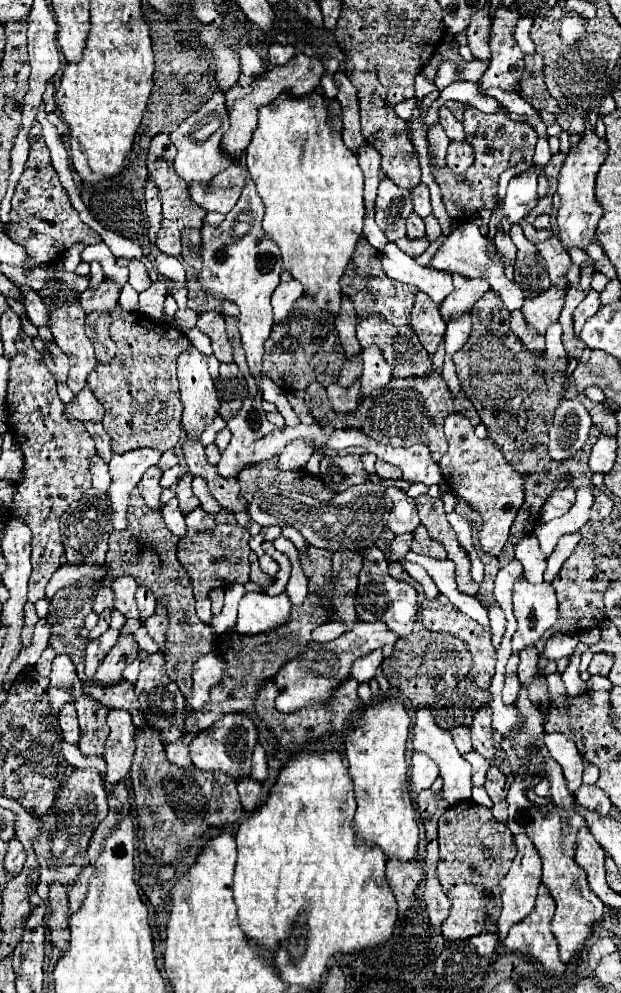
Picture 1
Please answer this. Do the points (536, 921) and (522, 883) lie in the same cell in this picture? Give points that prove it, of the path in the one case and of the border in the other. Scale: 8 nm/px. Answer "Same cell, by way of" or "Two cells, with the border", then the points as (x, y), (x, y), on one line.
Two cells, with the border (502, 944), (512, 925), (523, 921), (524, 917), (527, 917), (534, 910), (538, 887), (541, 884)

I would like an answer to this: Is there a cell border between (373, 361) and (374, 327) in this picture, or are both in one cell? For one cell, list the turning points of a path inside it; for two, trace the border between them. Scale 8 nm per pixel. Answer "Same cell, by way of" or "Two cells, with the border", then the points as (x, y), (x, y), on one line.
Two cells, with the border (362, 350), (367, 349), (372, 345), (375, 345), (377, 346), (377, 348), (380, 348), (382, 355), (384, 356), (384, 359), (393, 367), (393, 376)

